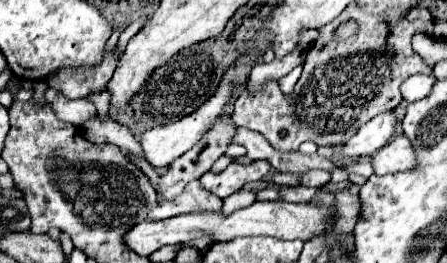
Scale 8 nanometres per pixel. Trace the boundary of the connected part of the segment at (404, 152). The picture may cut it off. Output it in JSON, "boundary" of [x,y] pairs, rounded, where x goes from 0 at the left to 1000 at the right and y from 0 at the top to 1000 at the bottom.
{"boundary":[[[886,517],[881,532],[872,532],[872,548],[864,548],[846,586],[832,593],[832,624],[841,662],[913,654],[931,639],[931,586],[908,517]]]}

